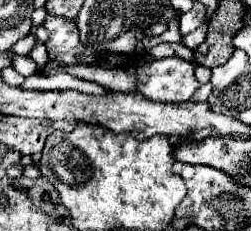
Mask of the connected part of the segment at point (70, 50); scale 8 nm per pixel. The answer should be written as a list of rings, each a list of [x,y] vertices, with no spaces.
[[[47,16],[45,20],[45,28],[49,32],[49,42],[47,42],[47,50],[51,56],[51,64],[47,68],[39,68],[39,72],[49,72],[49,70],[57,70],[57,66],[61,64],[77,64],[77,54],[85,48],[79,42],[79,34],[77,34],[77,26],[75,20],[65,20],[65,18],[57,18],[57,16]]]

